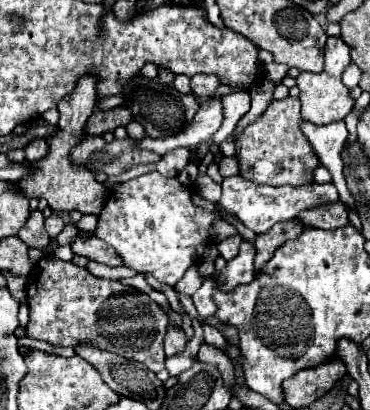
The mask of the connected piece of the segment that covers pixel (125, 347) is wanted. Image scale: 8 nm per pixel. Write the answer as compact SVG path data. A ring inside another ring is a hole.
M53 254L43 256L27 276L27 302L29 302L29 324L25 328L25 336L33 340L49 342L51 346L75 348L79 344L91 344L101 350L125 356L127 360L135 360L145 364L151 372L165 370L165 352L163 340L169 326L169 316L153 302L145 292L135 290L133 286L125 286L119 280L107 280L93 276L87 268L81 268L73 262L65 262L55 258Z

